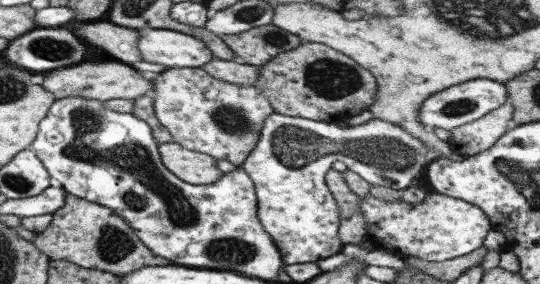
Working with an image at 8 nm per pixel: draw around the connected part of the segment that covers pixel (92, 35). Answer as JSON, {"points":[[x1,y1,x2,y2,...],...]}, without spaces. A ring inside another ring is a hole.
{"points":[[107,20,92,22,75,21,67,24,72,33,92,45,102,47,108,58,125,64,140,62,141,58,136,49,136,37,138,30,126,29],[134,47,134,49,132,49]]}

